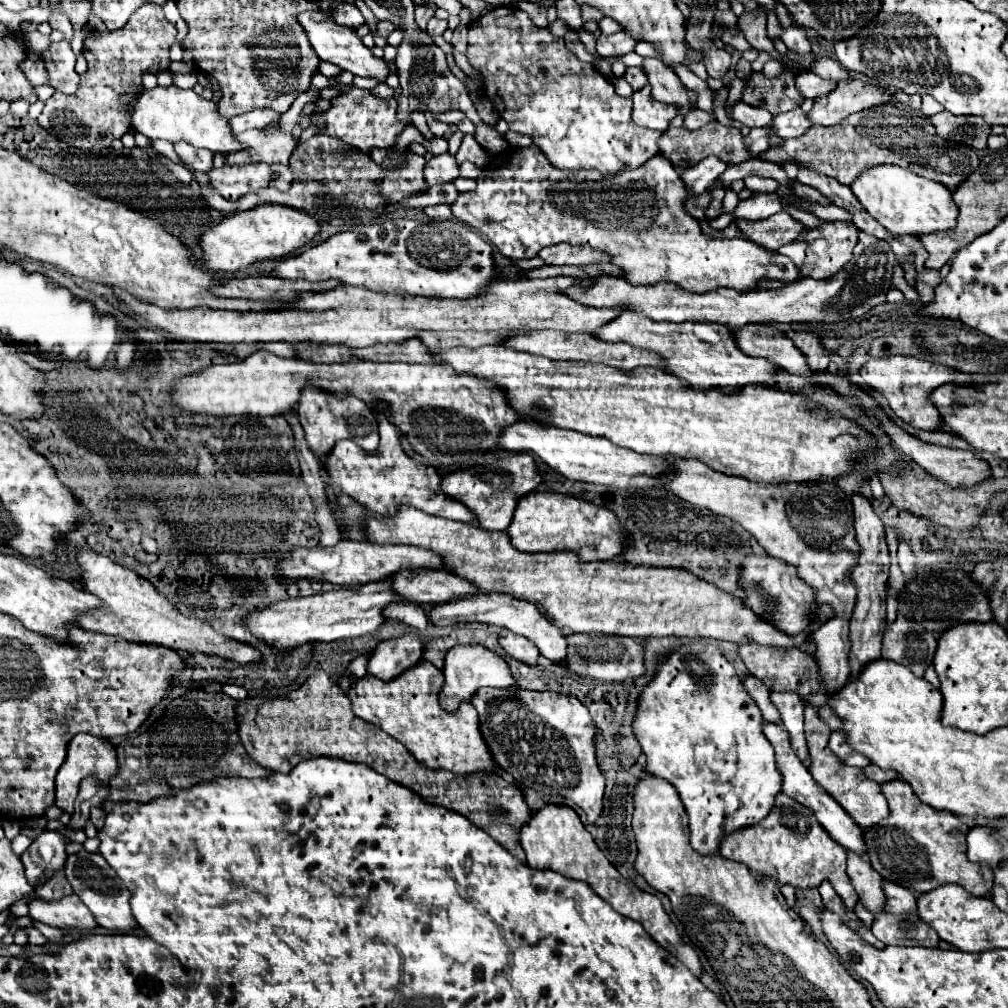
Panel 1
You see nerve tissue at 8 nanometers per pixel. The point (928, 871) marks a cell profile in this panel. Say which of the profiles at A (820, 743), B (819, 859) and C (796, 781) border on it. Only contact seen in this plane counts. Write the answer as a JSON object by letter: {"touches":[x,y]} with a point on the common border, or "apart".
{"A":{"touches":[887,806]},"B":"apart","C":{"touches":[862,842]}}

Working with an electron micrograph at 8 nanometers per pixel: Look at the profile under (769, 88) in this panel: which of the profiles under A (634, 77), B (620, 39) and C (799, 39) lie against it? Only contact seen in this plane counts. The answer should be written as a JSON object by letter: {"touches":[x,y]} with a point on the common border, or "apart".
{"A":"apart","B":"apart","C":"apart"}

